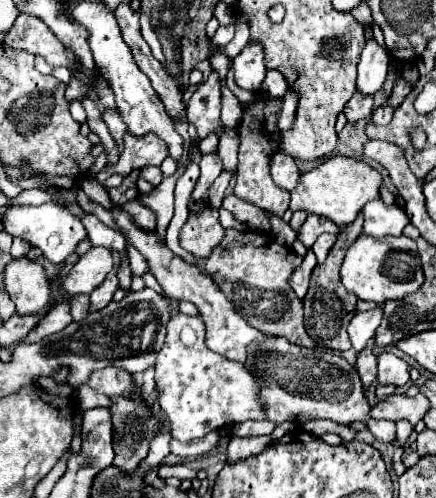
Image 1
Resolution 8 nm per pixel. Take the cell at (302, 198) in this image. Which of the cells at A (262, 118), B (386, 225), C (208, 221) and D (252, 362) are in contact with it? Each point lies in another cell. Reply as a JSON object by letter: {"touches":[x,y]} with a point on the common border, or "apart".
{"A":{"touches":[289,200]},"B":{"touches":[369,201]},"C":"apart","D":"apart"}

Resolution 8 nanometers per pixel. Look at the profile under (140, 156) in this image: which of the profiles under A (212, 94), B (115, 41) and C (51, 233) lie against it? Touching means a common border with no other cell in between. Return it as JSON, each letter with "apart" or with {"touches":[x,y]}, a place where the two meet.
{"A":"apart","B":{"touches":[152,134]},"C":"apart"}

